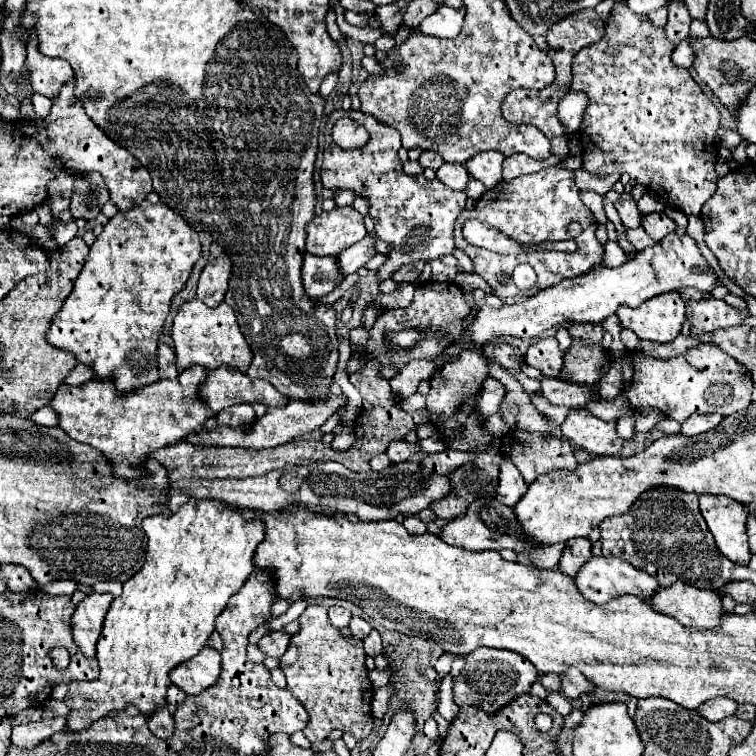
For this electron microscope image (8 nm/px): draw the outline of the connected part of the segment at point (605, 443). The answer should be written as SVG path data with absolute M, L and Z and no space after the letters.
M570 410L568 418L564 420L564 424L560 426L562 428L562 436L570 442L574 442L576 446L580 446L582 450L586 450L588 454L592 456L610 456L610 454L618 454L622 450L622 444L624 440L618 436L616 432L616 422L604 422L596 416L592 416L590 412L586 410Z

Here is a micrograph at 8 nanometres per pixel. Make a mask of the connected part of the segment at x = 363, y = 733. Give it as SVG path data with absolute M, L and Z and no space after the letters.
M308 606L300 616L302 628L292 636L286 654L280 658L280 668L286 674L288 688L296 698L306 704L310 714L308 726L302 730L310 742L324 740L332 730L342 730L352 734L356 740L366 738L372 732L372 682L368 680L366 654L362 640L342 636L328 620L328 610L324 606Z

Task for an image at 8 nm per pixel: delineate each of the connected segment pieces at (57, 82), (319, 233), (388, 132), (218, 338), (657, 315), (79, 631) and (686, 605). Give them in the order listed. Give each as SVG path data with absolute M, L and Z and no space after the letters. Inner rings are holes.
M34 38L28 44L28 58L26 58L26 68L32 72L32 88L34 92L46 96L46 98L56 98L60 94L60 88L74 78L72 66L66 60L60 58L46 58L38 52L38 46L34 46Z
M352 206L320 212L306 226L306 252L314 256L338 256L344 248L366 236L364 216Z
M336 110L328 118L324 134L324 162L320 170L322 186L330 190L352 190L354 194L366 198L370 202L368 214L374 218L374 234L392 246L392 250L386 254L388 260L378 268L378 282L392 278L392 274L404 264L418 260L430 262L454 252L454 220L464 210L466 194L444 186L440 180L426 180L422 174L408 176L402 170L402 162L398 158L402 144L400 134L394 128L380 124L358 110ZM342 116L358 120L368 130L370 140L364 148L344 150L334 144L330 130Z
M196 298L182 304L172 324L172 340L174 340L176 368L180 372L194 364L202 364L208 370L228 364L232 368L238 368L240 372L246 372L252 362L252 350L240 332L240 326L234 318L234 310L230 310L230 306L226 306L224 302L216 308L210 308L204 302L198 302Z
M670 292L654 296L638 308L620 306L616 314L622 326L632 330L640 340L666 344L680 334L686 318L686 306L678 292Z
M92 592L78 604L72 616L72 634L84 656L96 656L96 642L112 600L112 594Z
M684 582L662 588L658 594L654 594L654 600L650 598L650 604L662 614L674 616L682 626L696 630L716 628L720 618L726 614L722 608L720 592L702 590Z

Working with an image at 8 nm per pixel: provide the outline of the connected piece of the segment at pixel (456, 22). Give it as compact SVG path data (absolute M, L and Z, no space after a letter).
M440 4L440 8L434 14L430 14L420 22L418 32L436 38L454 38L462 28L462 20L464 20L464 8L454 10L446 4Z

